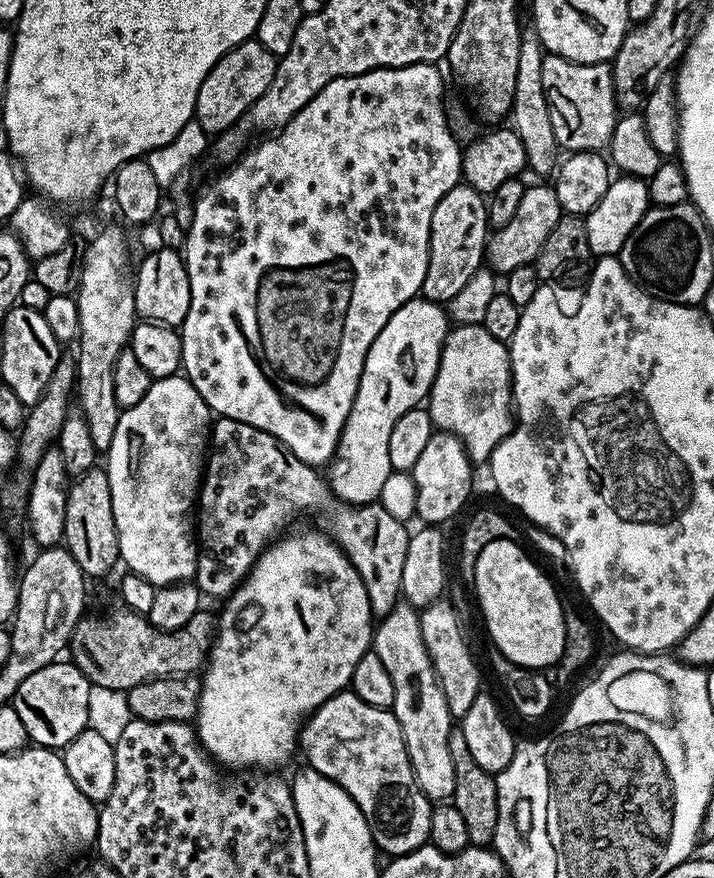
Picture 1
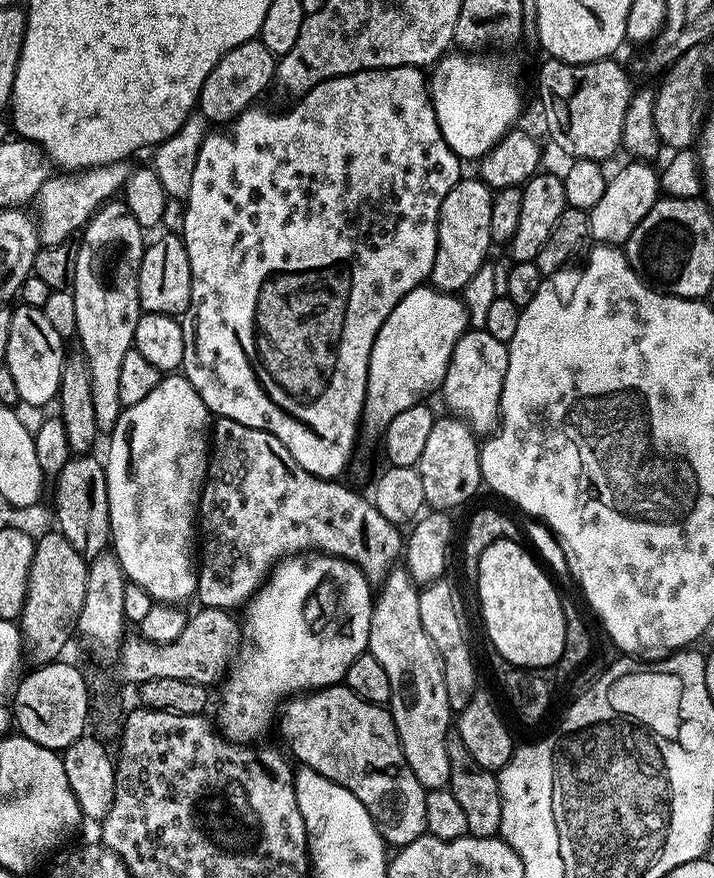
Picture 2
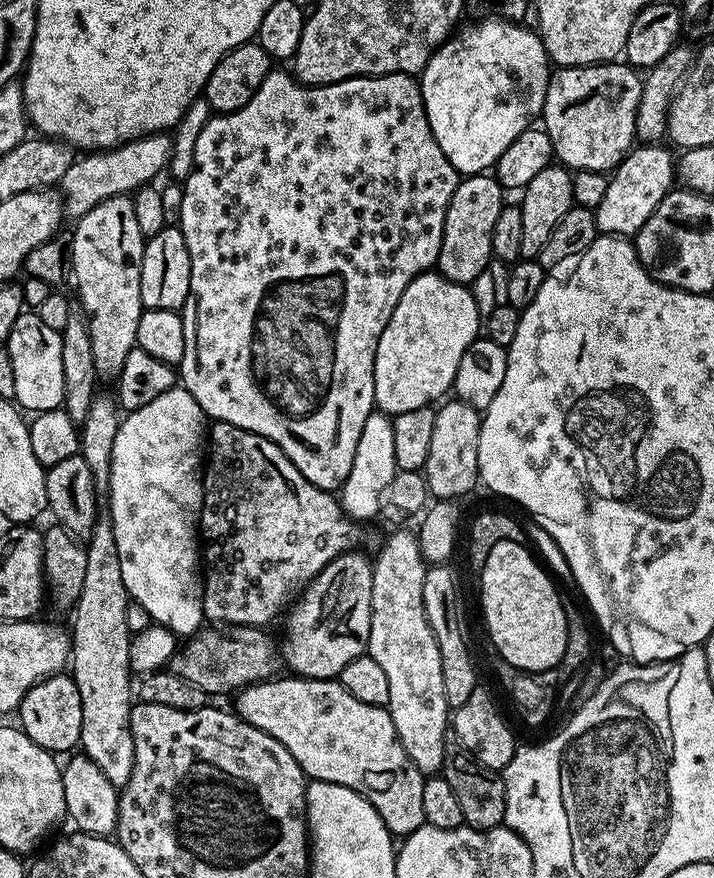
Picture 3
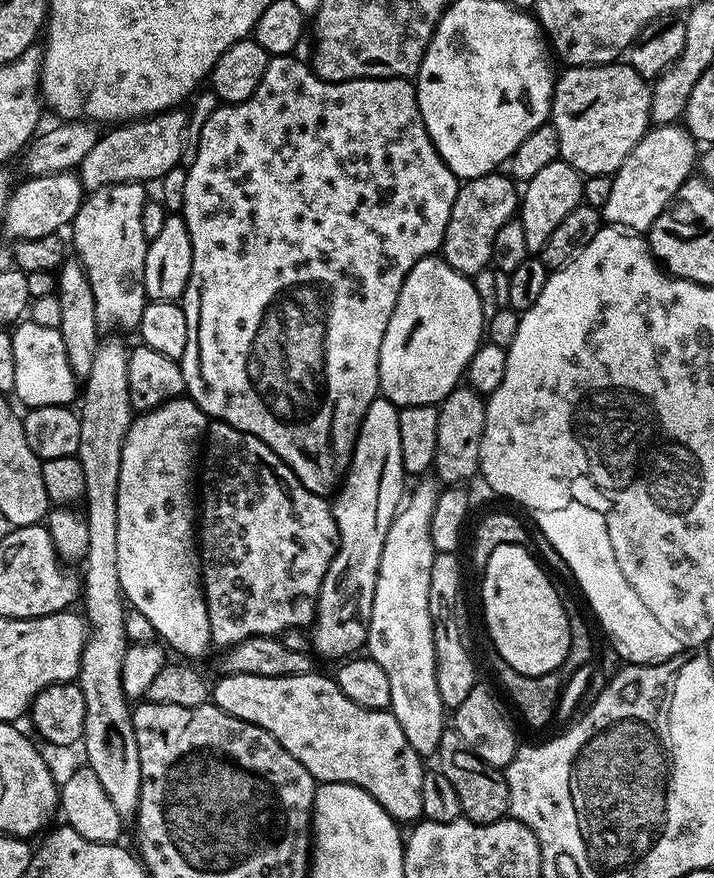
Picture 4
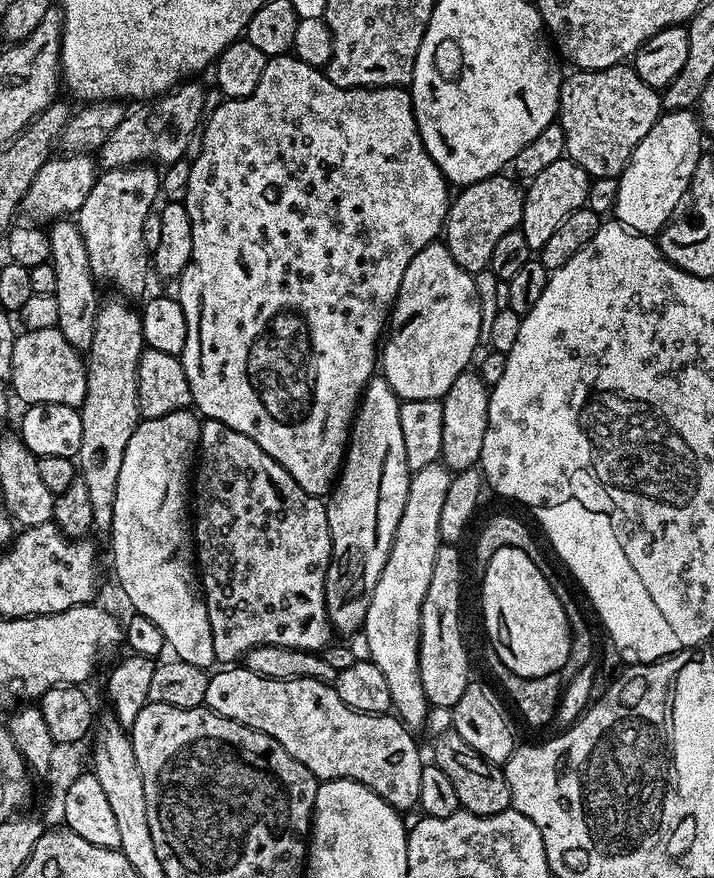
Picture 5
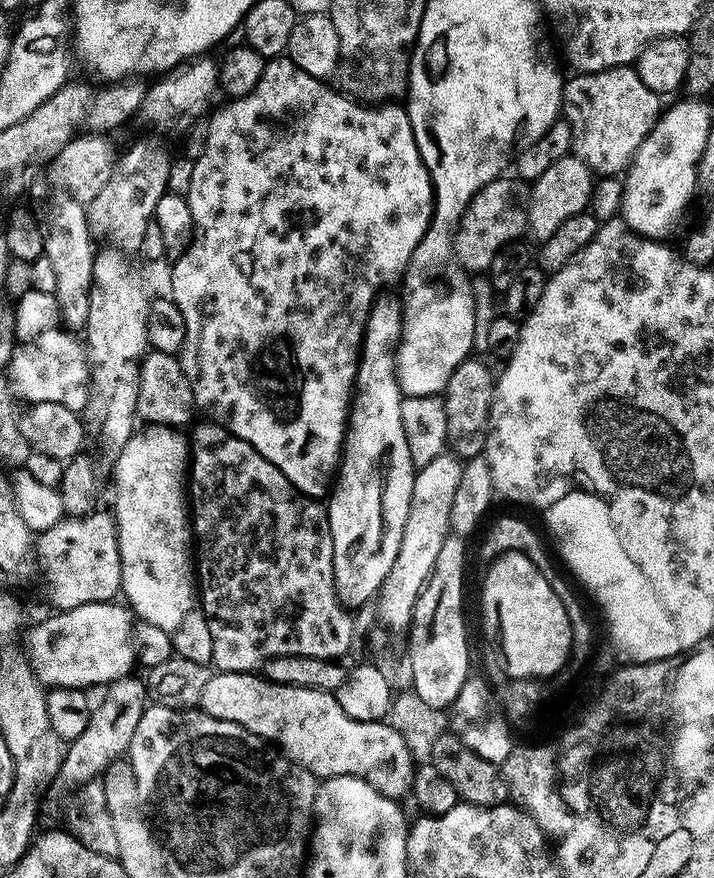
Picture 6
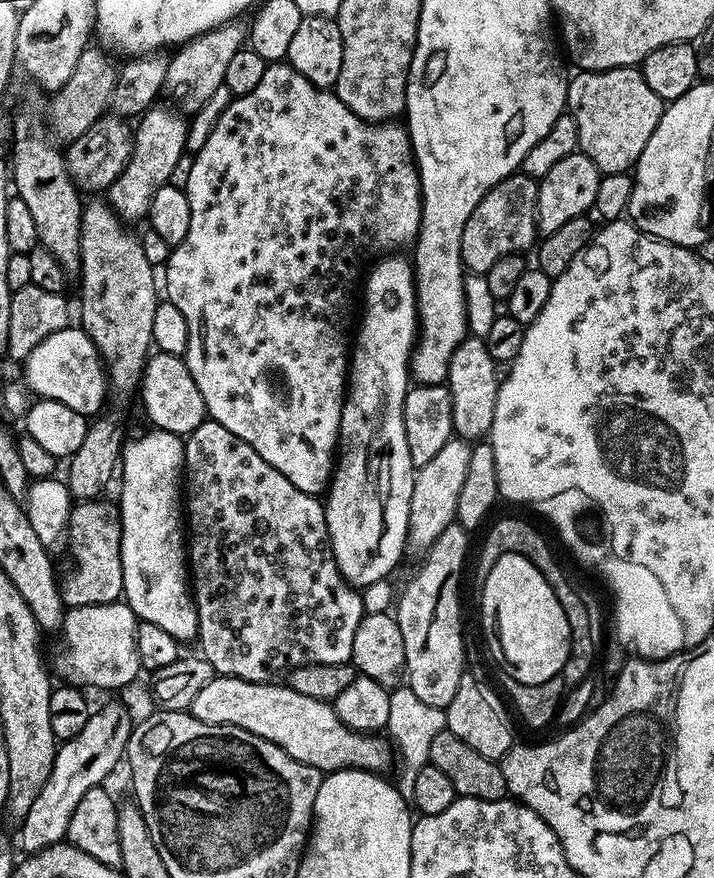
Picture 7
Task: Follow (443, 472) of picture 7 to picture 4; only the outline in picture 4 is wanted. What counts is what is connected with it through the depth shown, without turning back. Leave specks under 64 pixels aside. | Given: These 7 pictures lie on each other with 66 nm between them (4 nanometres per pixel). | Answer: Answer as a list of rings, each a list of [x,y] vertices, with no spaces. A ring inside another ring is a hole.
[[[420,478],[411,485],[406,499],[386,530],[386,542],[382,542],[382,558],[378,562],[378,582],[374,586],[372,609],[368,615],[367,655],[382,670],[386,670],[386,679],[390,681],[391,712],[406,734],[406,742],[422,758],[435,757],[440,750],[440,739],[446,731],[444,715],[446,709],[438,694],[436,682],[436,651],[434,650],[434,630],[430,618],[430,574],[434,566],[437,550],[430,538],[430,518],[434,518],[434,506],[438,502],[441,485],[435,479]]]

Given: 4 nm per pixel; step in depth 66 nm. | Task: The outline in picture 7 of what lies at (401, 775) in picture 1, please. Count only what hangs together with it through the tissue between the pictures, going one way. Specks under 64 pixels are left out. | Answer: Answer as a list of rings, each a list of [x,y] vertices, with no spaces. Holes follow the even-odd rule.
[[[213,675],[202,691],[194,697],[190,709],[192,716],[198,722],[217,724],[218,726],[238,726],[242,730],[250,730],[250,734],[258,734],[258,738],[266,738],[277,744],[290,758],[298,762],[306,762],[306,766],[314,766],[321,772],[337,772],[343,768],[361,768],[364,772],[377,774],[387,773],[387,768],[394,764],[394,749],[387,739],[380,734],[365,734],[353,732],[338,718],[335,707],[329,701],[318,698],[306,698],[306,694],[298,694],[298,690],[288,687],[284,682],[246,682],[233,676]]]

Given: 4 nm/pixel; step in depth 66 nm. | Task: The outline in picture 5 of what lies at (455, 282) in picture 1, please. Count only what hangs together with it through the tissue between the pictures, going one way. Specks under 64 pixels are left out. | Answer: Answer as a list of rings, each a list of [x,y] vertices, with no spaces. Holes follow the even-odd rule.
[[[497,174],[473,184],[465,184],[449,203],[442,242],[450,254],[454,254],[454,262],[458,262],[462,270],[473,274],[485,271],[490,262],[490,254],[494,254],[494,245],[502,238],[502,234],[510,234],[519,229],[525,189],[509,176]]]

